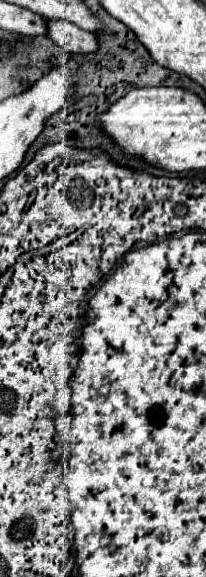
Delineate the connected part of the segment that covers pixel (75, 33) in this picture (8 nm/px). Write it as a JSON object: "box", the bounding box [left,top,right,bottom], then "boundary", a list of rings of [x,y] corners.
{"box":[48,20,98,54],"boundary":[[[50,20],[48,36],[70,54],[94,54],[94,50],[98,50],[98,40],[94,34],[64,20]]]}

